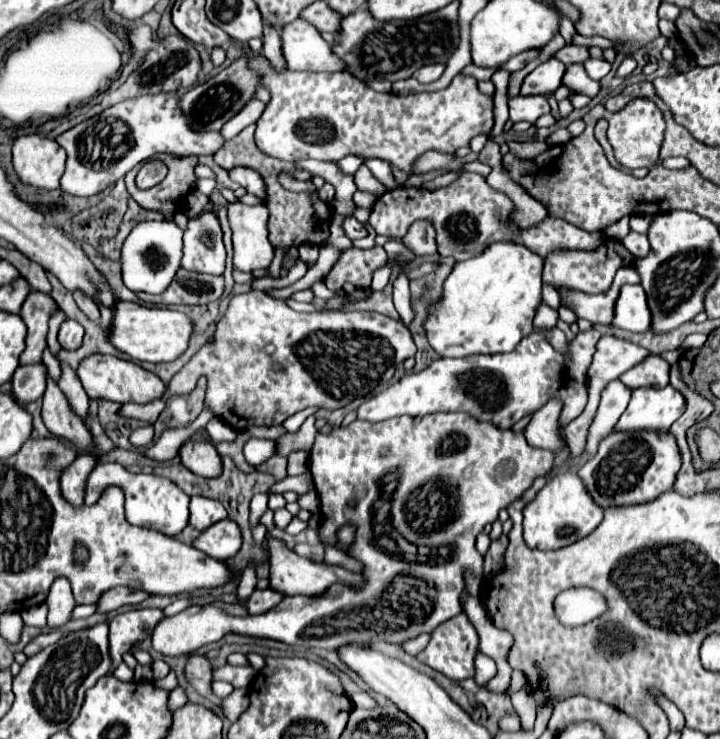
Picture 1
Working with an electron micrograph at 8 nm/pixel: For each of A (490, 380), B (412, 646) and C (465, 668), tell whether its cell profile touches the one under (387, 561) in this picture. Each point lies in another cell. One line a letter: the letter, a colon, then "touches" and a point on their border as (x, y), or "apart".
A: touches (434, 413)
B: touches (414, 637)
C: touches (446, 621)

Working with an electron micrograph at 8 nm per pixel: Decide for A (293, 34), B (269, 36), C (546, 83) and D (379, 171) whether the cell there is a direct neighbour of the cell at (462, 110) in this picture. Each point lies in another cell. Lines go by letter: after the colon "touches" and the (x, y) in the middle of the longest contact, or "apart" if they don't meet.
A: touches (316, 72)
B: touches (270, 63)
C: apart
D: touches (380, 159)

